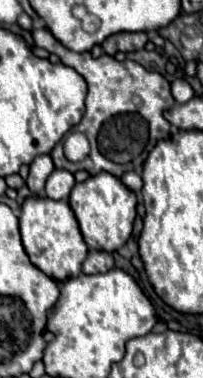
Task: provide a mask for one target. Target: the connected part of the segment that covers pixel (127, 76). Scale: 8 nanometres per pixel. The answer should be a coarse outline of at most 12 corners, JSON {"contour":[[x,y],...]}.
{"contour":[[46,28],[36,46],[88,84],[72,174],[142,170],[170,136],[168,80],[132,60],[70,52]]}

